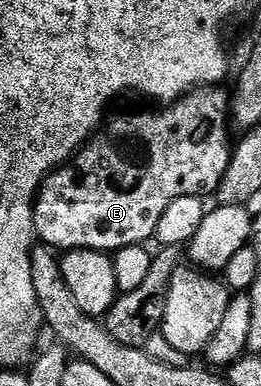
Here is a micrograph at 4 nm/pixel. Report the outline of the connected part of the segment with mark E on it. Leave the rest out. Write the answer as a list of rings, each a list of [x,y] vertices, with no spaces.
[[[200,87],[178,101],[170,102],[166,107],[159,107],[156,113],[127,113],[116,121],[108,120],[105,125],[107,133],[100,132],[91,138],[66,165],[59,166],[53,173],[49,173],[39,188],[39,194],[35,197],[35,235],[44,246],[55,251],[70,251],[73,249],[97,249],[100,253],[114,254],[116,249],[124,249],[130,245],[142,245],[150,242],[157,231],[157,223],[161,223],[161,215],[173,203],[173,199],[182,197],[201,197],[215,195],[219,190],[219,184],[230,165],[233,150],[233,138],[227,134],[229,127],[229,93],[223,87]]]

